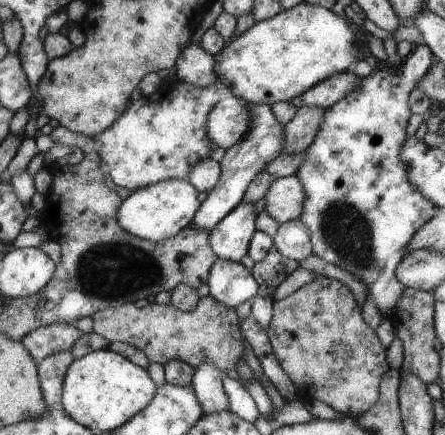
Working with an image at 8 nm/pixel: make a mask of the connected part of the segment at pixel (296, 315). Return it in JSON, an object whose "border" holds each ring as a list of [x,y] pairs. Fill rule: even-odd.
{"border":[[[318,275],[292,294],[273,301],[266,332],[280,368],[310,400],[324,402],[344,417],[357,417],[379,398],[379,382],[387,372],[387,349],[360,316],[350,289],[339,280]]]}

